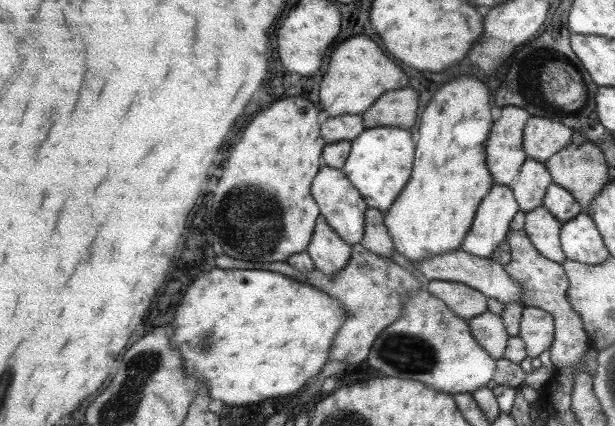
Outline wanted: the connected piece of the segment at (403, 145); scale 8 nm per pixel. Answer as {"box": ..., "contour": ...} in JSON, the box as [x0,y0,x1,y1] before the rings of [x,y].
{"box":[341,126,414,214],"contour":[[[382,126],[365,129],[351,141],[351,153],[341,169],[347,179],[363,195],[368,208],[378,209],[385,214],[397,201],[411,180],[414,165],[414,141],[404,128]]]}

